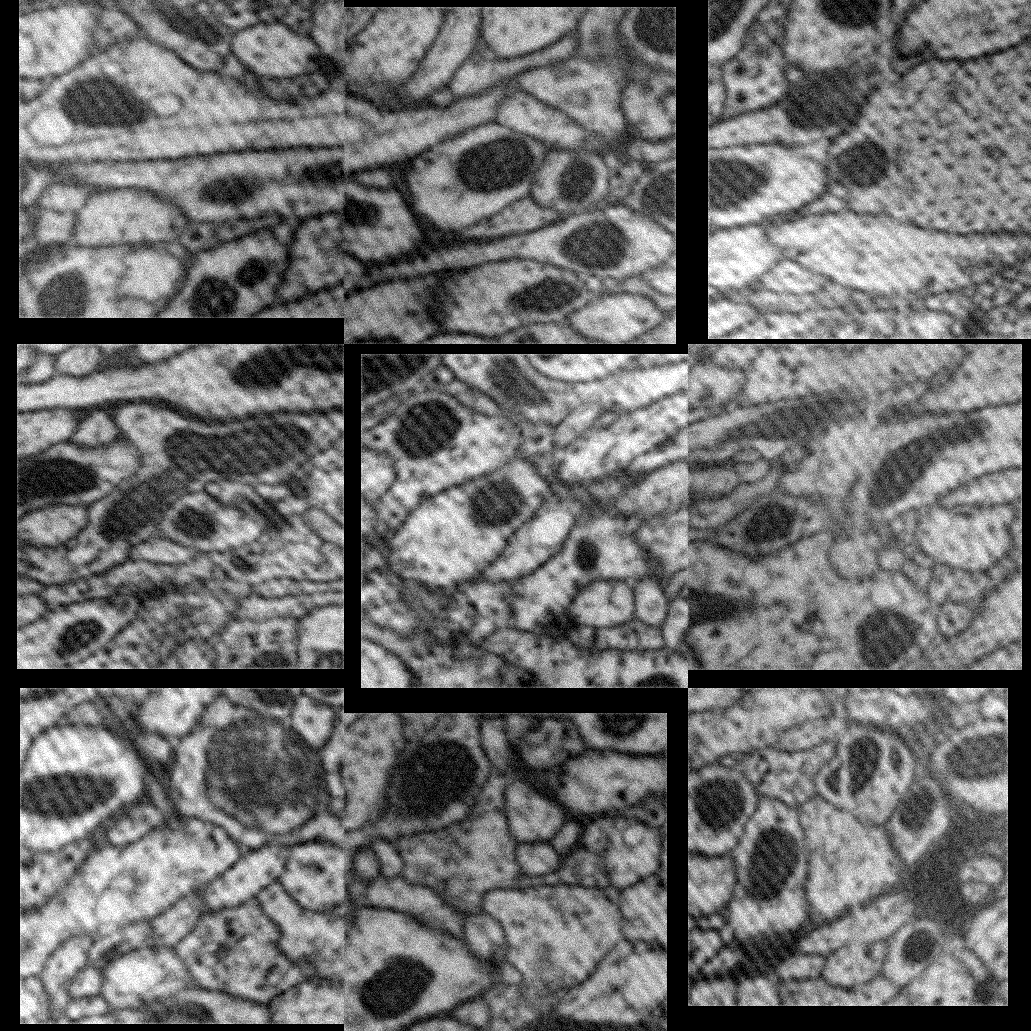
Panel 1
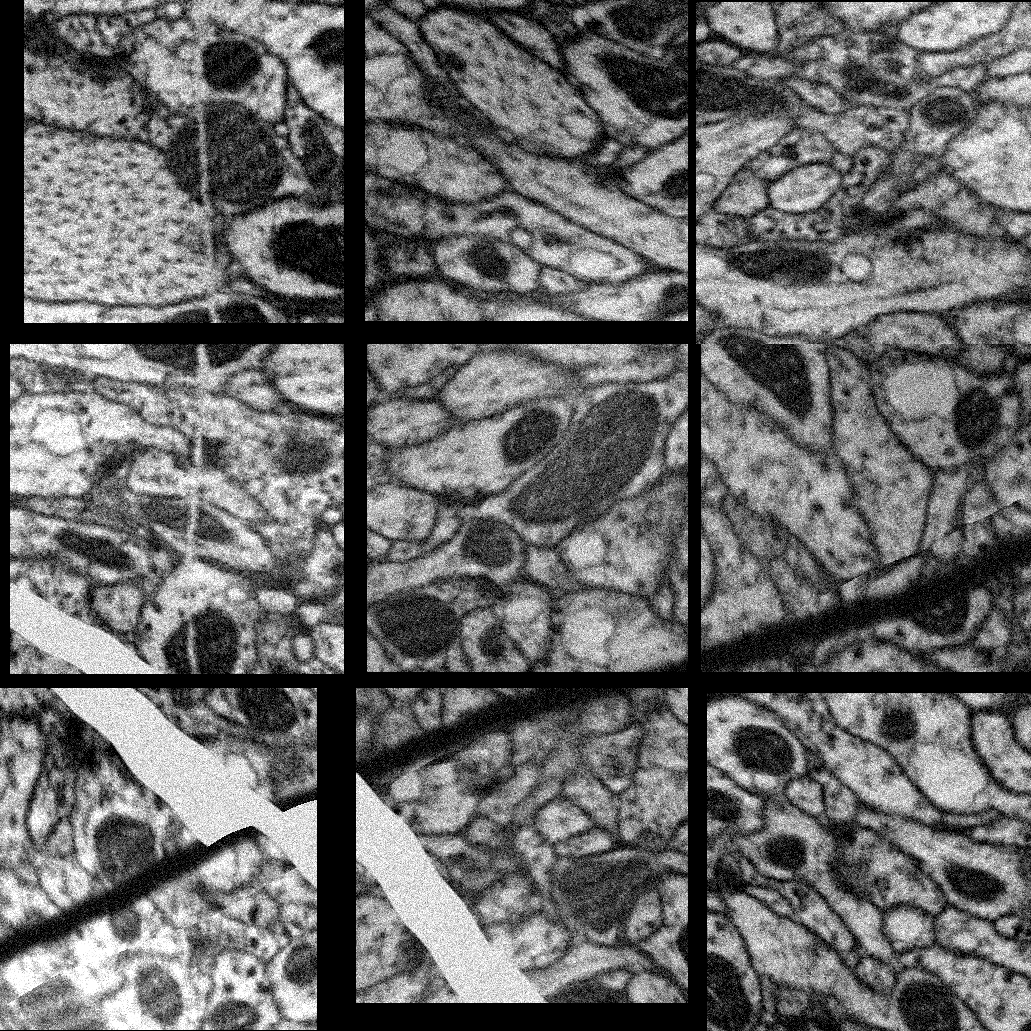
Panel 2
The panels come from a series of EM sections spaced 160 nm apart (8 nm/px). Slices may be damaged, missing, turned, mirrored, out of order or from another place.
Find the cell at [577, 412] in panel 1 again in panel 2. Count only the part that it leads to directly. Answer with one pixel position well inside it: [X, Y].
[543, 563]

